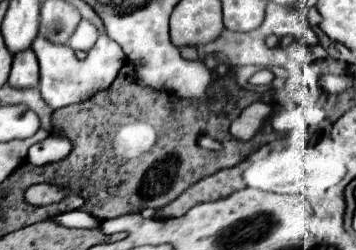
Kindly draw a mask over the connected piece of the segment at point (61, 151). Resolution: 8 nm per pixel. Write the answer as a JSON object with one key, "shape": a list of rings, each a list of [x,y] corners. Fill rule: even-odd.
{"shape":[[[48,135],[44,141],[34,143],[28,149],[28,161],[32,165],[46,165],[64,159],[72,149],[72,143],[60,135]]]}

